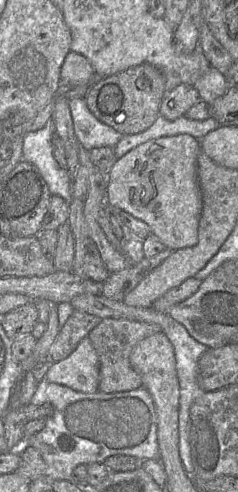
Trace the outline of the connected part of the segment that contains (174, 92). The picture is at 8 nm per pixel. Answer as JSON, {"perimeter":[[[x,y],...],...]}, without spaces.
{"perimeter":[[[180,84],[164,93],[160,105],[160,115],[168,120],[185,116],[189,109],[202,99],[194,85]]]}

